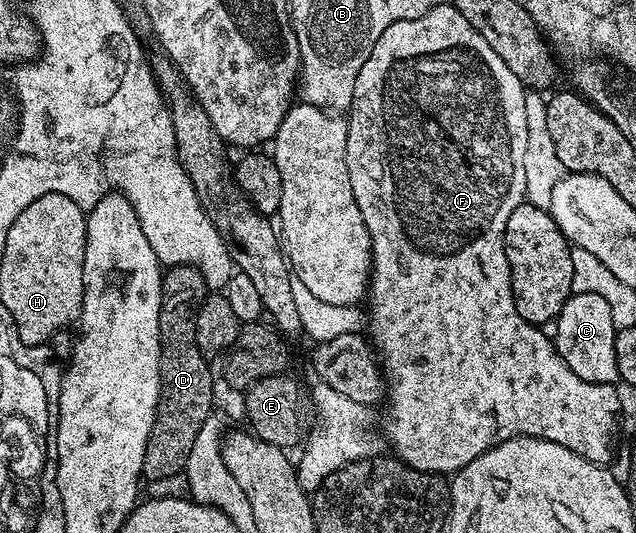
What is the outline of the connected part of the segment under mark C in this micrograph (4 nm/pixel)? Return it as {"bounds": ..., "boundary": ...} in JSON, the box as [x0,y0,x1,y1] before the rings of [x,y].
{"bounds":[553,293,619,384],"boundary":[[[573,293],[564,302],[553,328],[554,348],[560,354],[560,358],[564,358],[568,370],[576,374],[576,378],[584,378],[584,382],[597,384],[619,383],[614,345],[616,329],[612,322],[612,310],[608,310],[608,302],[604,302],[600,294]]]}

